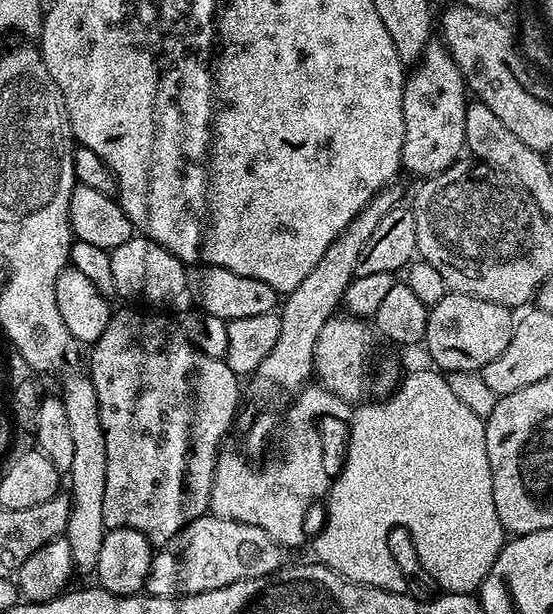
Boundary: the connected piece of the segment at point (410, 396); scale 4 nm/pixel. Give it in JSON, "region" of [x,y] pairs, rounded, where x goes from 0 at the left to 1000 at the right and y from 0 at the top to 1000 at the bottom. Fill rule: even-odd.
{"region":[[[778,601],[750,603],[738,616],[734,611],[705,645],[678,651],[685,655],[665,653],[633,676],[627,748],[588,806],[591,845],[570,876],[566,909],[635,948],[712,967],[731,966],[738,956],[729,928],[700,884],[700,868],[723,857],[736,863],[767,932],[796,954],[796,963],[857,969],[884,925],[892,925],[913,881],[913,865],[892,821],[877,687],[823,643],[792,601]]]}

